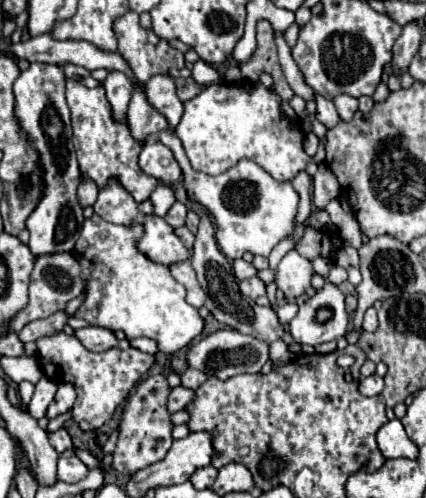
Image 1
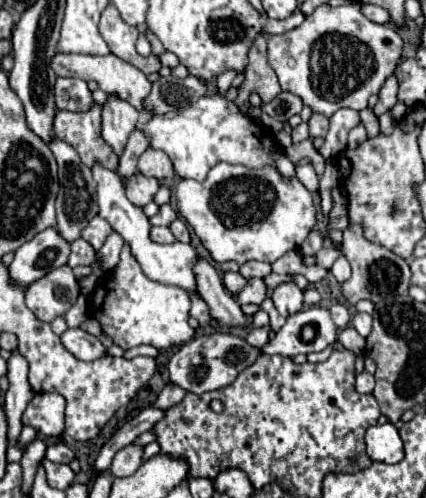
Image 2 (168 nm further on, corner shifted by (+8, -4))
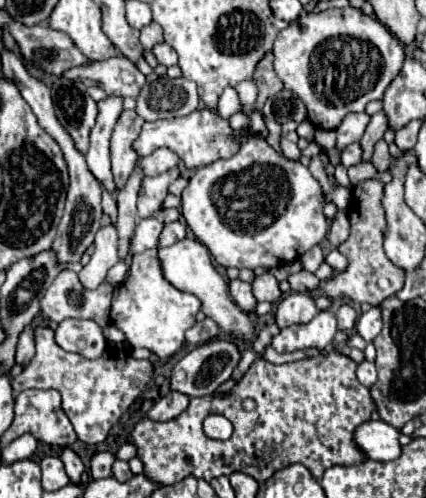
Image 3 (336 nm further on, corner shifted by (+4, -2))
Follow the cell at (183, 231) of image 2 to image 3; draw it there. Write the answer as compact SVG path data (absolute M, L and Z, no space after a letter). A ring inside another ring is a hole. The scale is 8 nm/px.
M172 222L172 224L164 224L164 230L160 234L160 242L158 246L172 246L174 242L182 240L186 236L186 228L180 222Z

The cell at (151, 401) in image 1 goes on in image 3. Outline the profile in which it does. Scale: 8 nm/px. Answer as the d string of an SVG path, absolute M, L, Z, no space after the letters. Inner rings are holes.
M116 460L114 466L112 466L112 476L114 476L118 482L128 482L128 478L132 478L132 472L130 472L130 468L128 468L128 462Z

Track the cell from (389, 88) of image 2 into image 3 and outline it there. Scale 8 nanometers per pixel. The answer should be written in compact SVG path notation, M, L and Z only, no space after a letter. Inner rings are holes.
M378 112L372 116L362 140L360 140L360 148L362 148L362 162L370 162L372 158L372 152L374 152L374 144L378 140L382 140L384 132L388 130L388 120L386 120L386 114L384 112Z

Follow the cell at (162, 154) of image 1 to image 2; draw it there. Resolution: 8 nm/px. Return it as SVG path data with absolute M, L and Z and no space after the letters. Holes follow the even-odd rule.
M148 148L140 160L138 160L138 172L148 176L148 178L158 178L158 180L166 180L166 178L174 178L174 168L170 158L154 148Z

